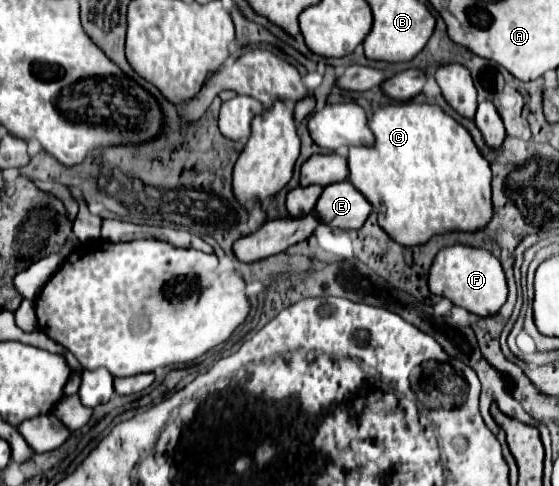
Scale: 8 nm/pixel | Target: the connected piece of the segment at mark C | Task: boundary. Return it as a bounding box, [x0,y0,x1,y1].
[349,102,493,246]

